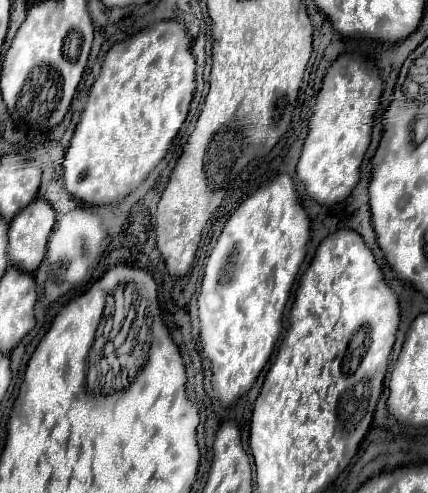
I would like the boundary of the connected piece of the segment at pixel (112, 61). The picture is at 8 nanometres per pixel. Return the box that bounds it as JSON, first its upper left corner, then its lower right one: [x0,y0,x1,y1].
[62,20,196,204]

